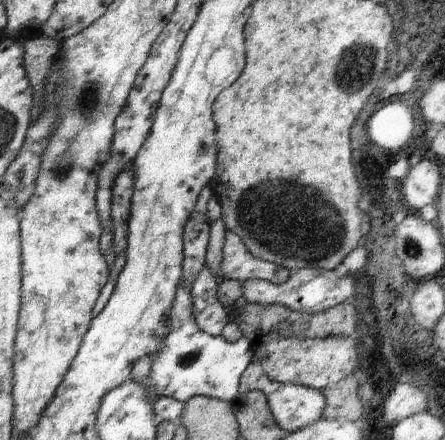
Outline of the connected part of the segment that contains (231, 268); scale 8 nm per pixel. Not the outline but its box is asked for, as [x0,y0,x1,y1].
[220,231,292,285]

